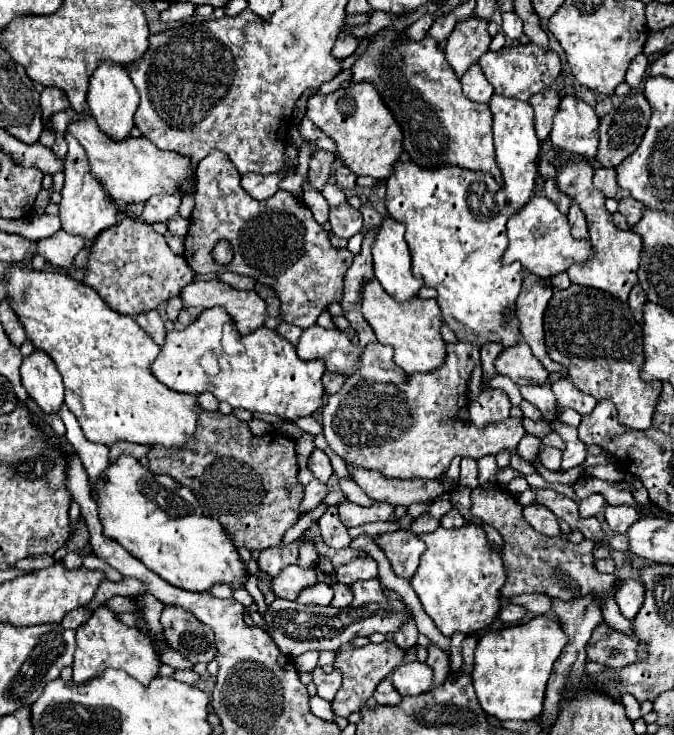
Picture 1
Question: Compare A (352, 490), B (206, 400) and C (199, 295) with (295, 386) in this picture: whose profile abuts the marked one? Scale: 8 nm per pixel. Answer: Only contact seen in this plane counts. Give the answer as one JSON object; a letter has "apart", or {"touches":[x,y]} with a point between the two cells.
{"A":"apart","B":{"touches":[210,392]},"C":{"touches":[232,319]}}

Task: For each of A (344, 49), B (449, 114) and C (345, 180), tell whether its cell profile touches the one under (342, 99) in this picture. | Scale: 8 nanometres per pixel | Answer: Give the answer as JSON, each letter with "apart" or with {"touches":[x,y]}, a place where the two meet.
{"A":"apart","B":{"touches":[387,107]},"C":{"touches":[350,170]}}

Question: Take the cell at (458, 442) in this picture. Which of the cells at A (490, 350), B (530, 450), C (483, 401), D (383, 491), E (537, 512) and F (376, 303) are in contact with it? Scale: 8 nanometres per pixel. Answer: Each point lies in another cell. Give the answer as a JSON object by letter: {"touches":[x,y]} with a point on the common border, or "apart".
{"A":{"touches":[480,355]},"B":{"touches":[518,443]},"C":{"touches":[486,425]},"D":{"touches":[392,477]},"E":"apart","F":{"touches":[415,372]}}

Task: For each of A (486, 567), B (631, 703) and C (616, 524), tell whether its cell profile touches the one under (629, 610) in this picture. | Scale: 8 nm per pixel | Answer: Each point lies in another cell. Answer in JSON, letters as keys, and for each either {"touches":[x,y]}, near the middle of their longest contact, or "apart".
{"A":"apart","B":"apart","C":"apart"}

